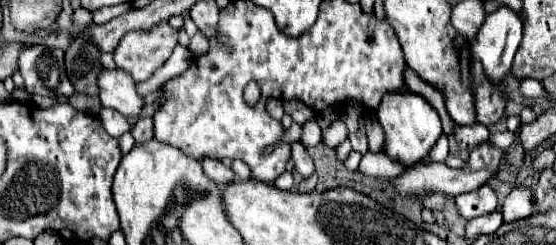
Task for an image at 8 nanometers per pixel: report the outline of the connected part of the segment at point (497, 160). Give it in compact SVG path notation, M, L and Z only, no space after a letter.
M489 140L481 142L479 146L475 146L469 154L469 160L467 160L467 166L465 168L459 168L459 170L453 170L445 164L429 164L429 166L413 166L411 170L407 170L403 176L399 176L397 180L393 180L395 188L399 190L401 196L417 196L417 194L425 194L425 192L445 192L445 194L451 194L451 196L457 196L461 192L471 192L471 190L477 190L479 186L483 186L485 182L489 182L503 166L503 154L505 150L503 148L497 148L493 146Z

